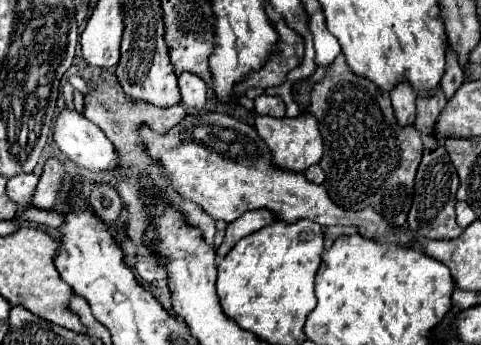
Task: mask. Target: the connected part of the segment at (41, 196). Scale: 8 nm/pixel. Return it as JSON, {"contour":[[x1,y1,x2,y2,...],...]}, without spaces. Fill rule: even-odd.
{"contour":[[48,158,44,164,44,172,40,176,40,182,36,186,36,196,34,204,40,210,46,210,54,206,58,200,58,190,62,186,62,176,64,176,64,166,58,158]]}

